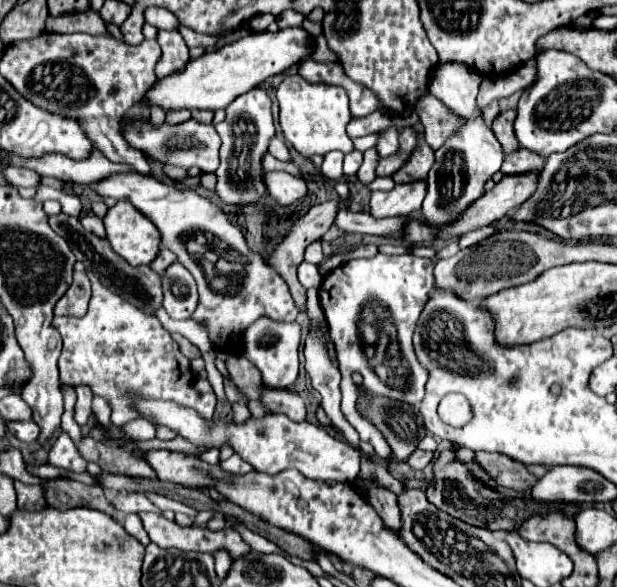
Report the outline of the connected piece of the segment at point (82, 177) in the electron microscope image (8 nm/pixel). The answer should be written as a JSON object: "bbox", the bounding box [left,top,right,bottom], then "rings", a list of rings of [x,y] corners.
{"bbox":[18,151,130,185],"rings":[[[96,151],[90,159],[72,161],[64,155],[46,155],[46,159],[18,159],[18,167],[30,167],[46,177],[58,177],[66,183],[90,185],[104,179],[110,173],[130,171],[128,165],[110,163],[100,151]]]}

